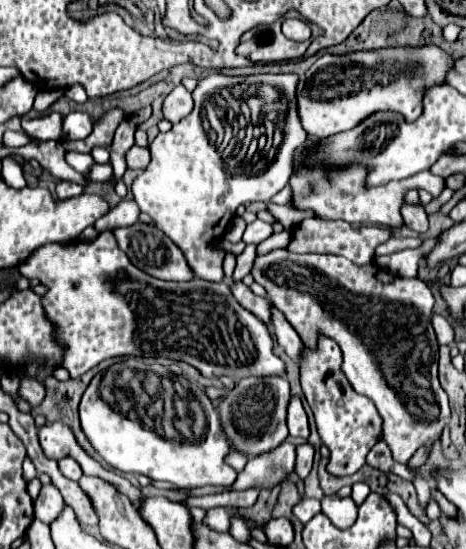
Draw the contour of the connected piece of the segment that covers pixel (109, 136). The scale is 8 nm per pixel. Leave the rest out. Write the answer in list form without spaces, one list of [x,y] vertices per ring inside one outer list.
[[[119,108],[109,110],[99,122],[95,122],[93,132],[85,140],[75,140],[75,142],[65,142],[65,150],[77,150],[77,152],[91,152],[93,146],[109,146],[113,142],[113,132],[117,130],[119,122],[123,120],[123,112]]]

